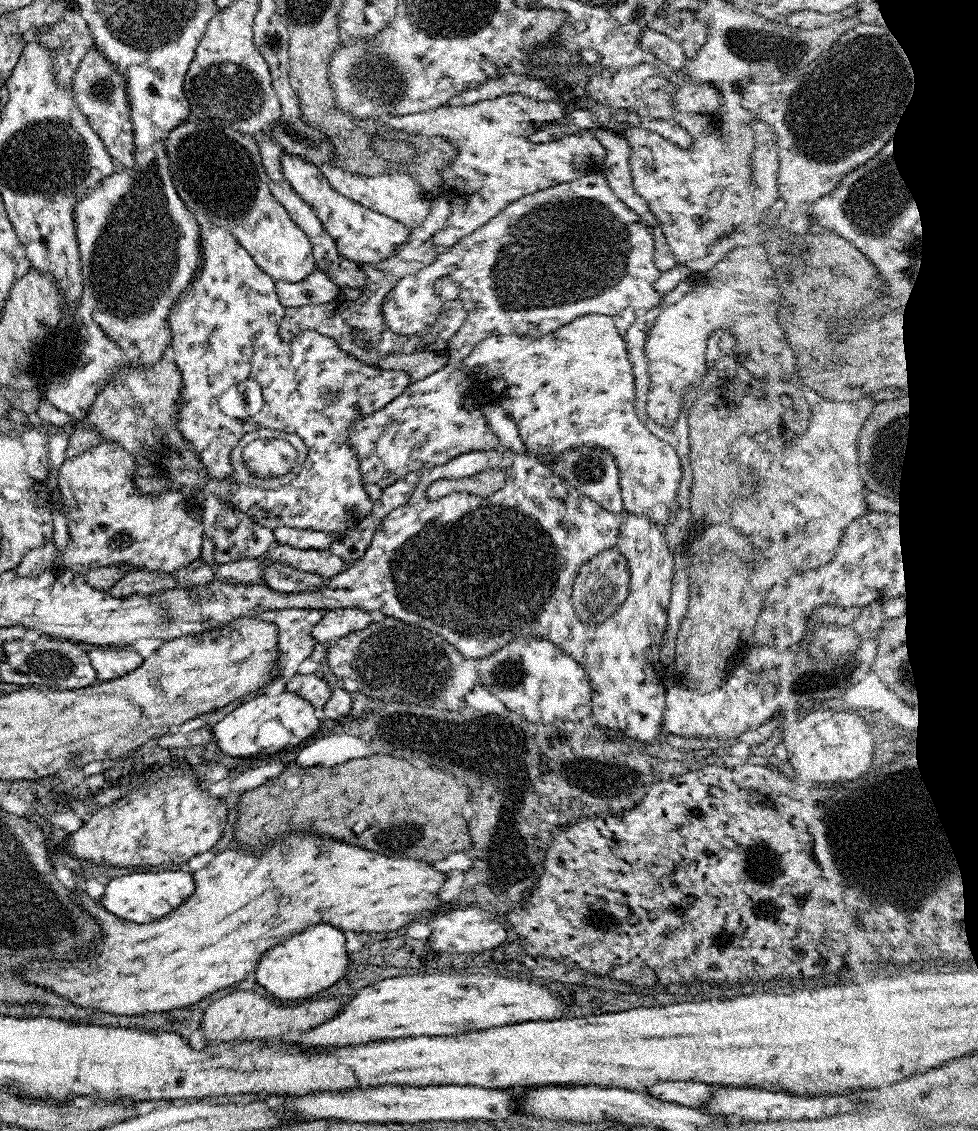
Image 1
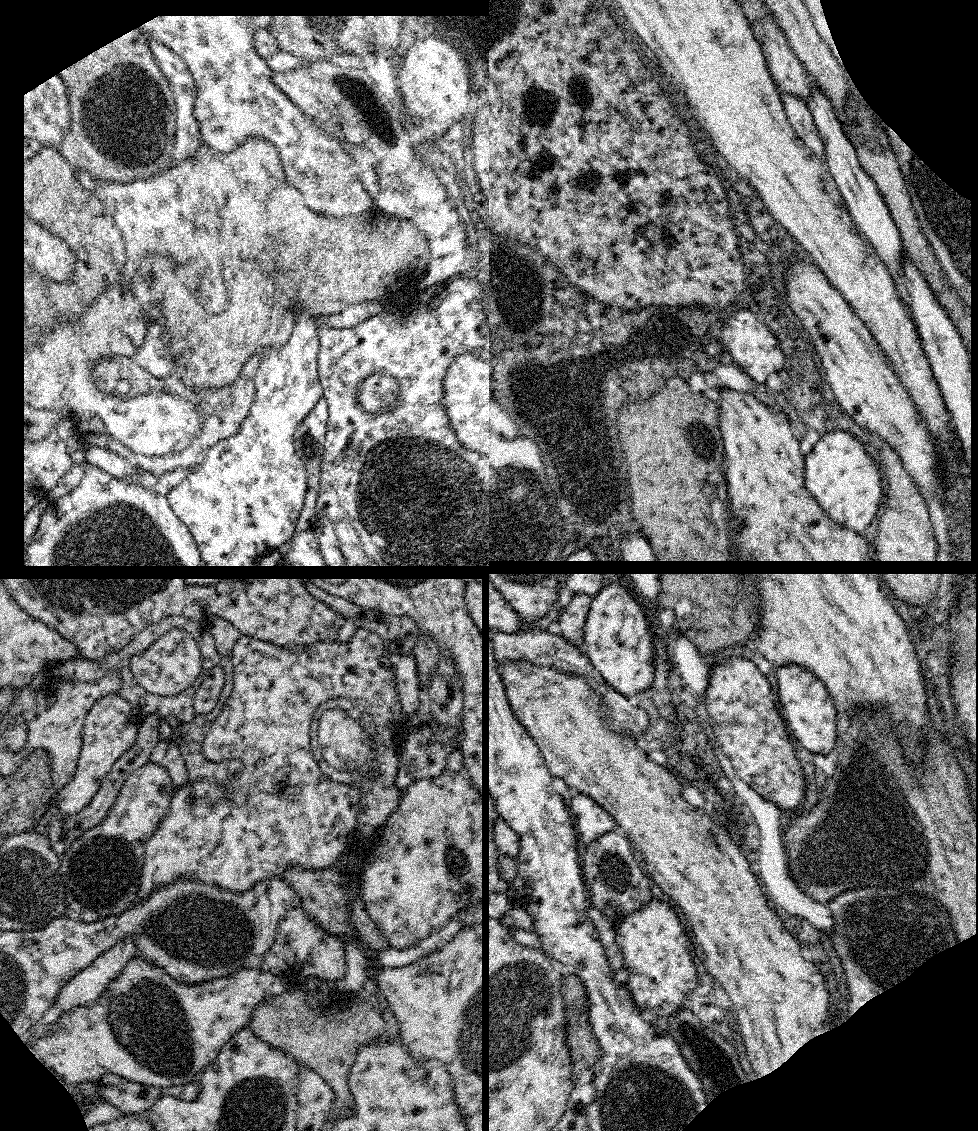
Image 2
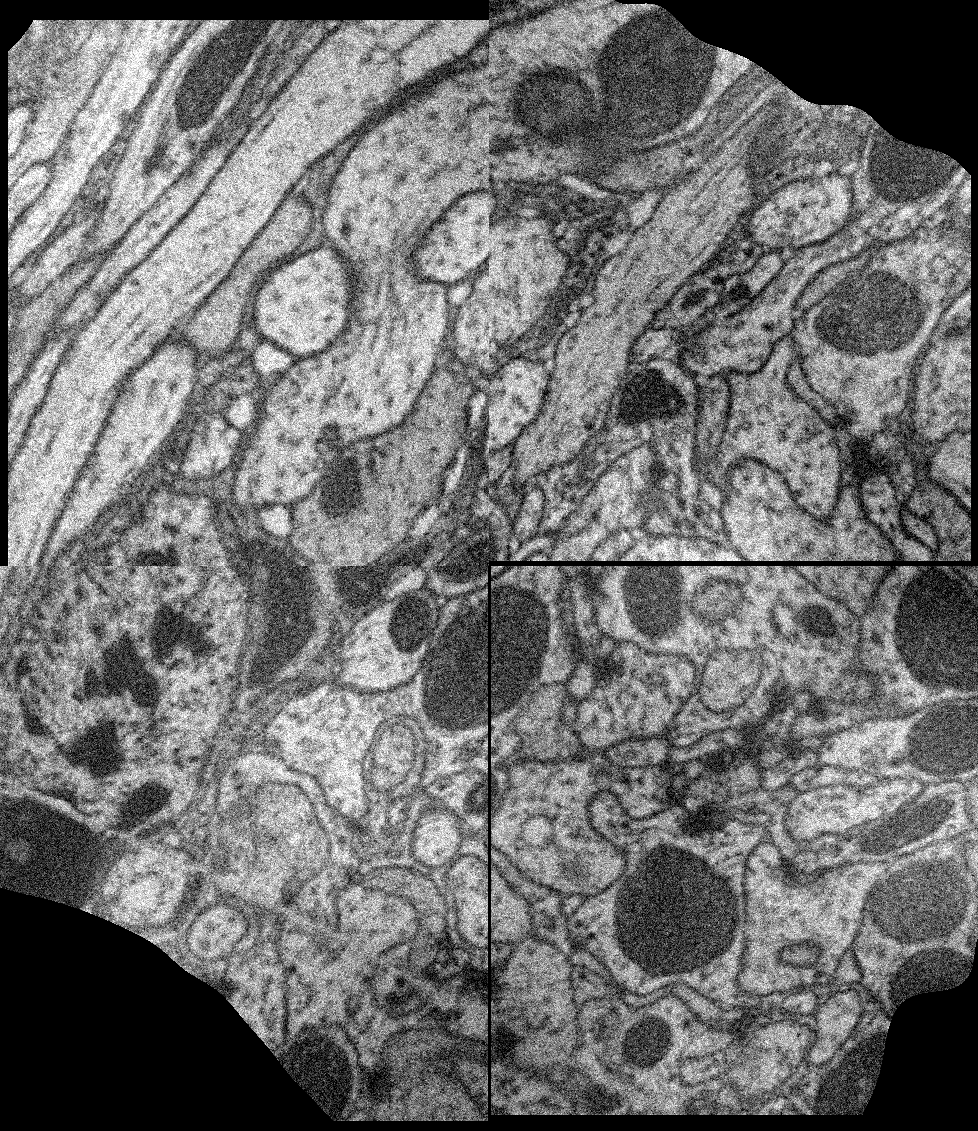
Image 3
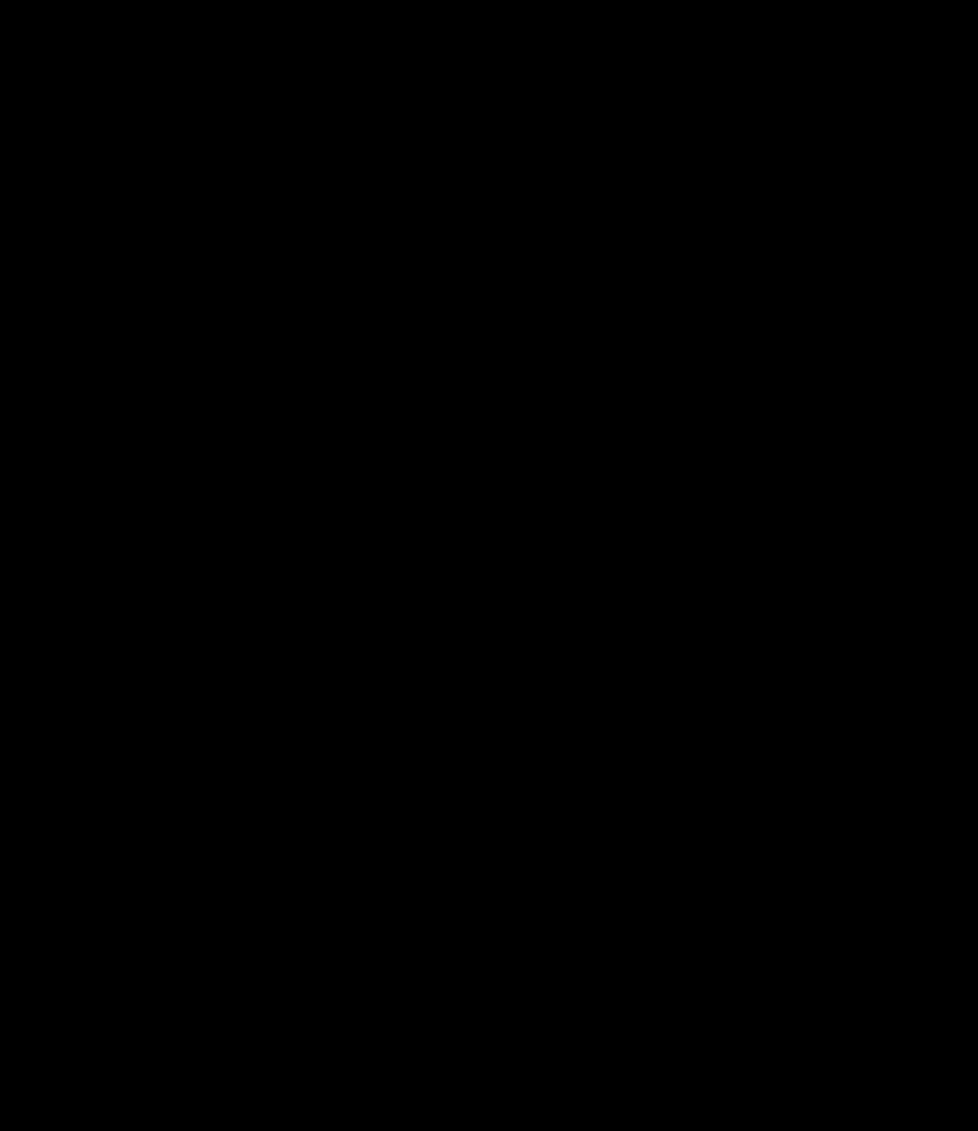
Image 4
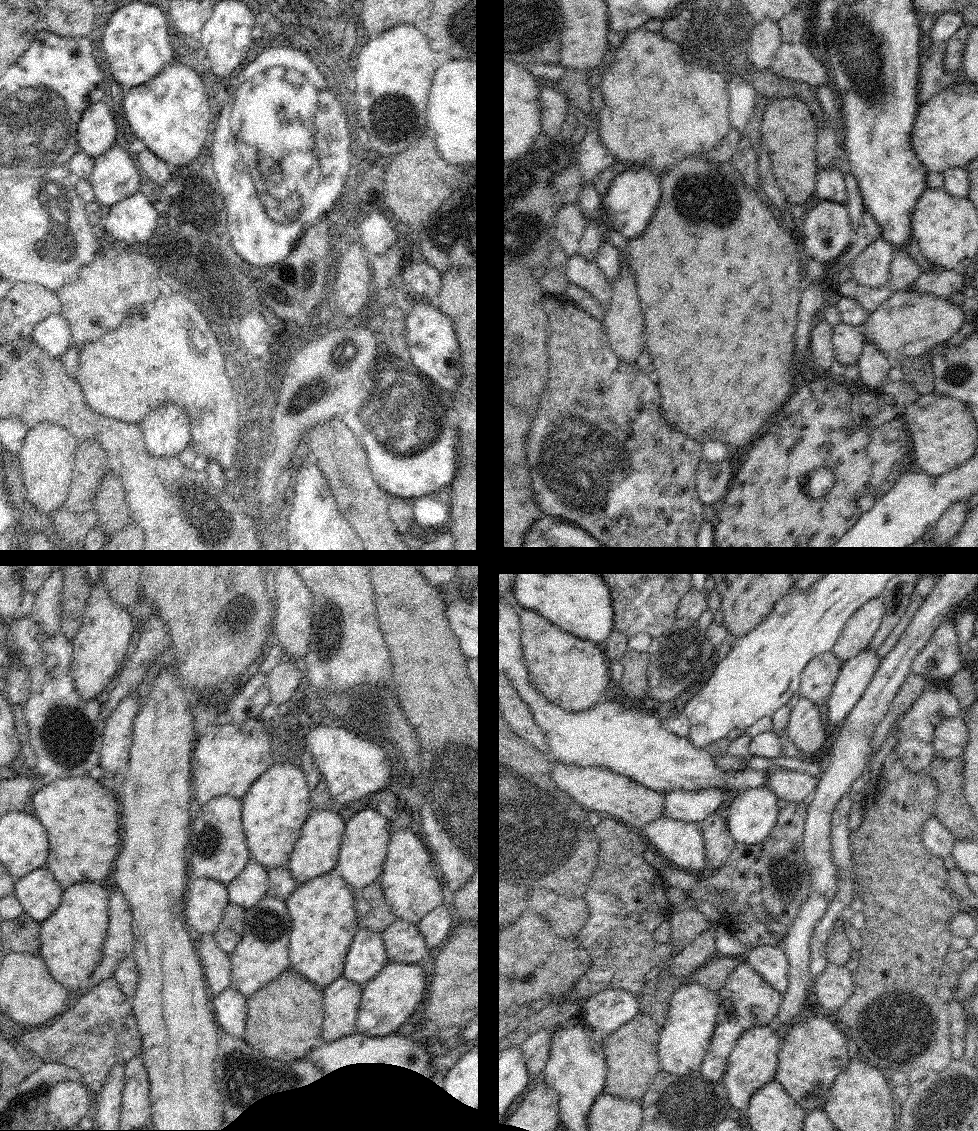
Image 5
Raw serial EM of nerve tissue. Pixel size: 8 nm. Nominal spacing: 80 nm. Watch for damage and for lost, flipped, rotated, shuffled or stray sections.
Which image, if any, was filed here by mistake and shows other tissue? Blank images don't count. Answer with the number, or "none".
5

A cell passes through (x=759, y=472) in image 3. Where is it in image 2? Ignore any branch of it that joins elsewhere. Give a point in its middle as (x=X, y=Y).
(x=323, y=893)

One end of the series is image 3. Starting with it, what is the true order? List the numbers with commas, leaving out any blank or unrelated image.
3, 1, 2

